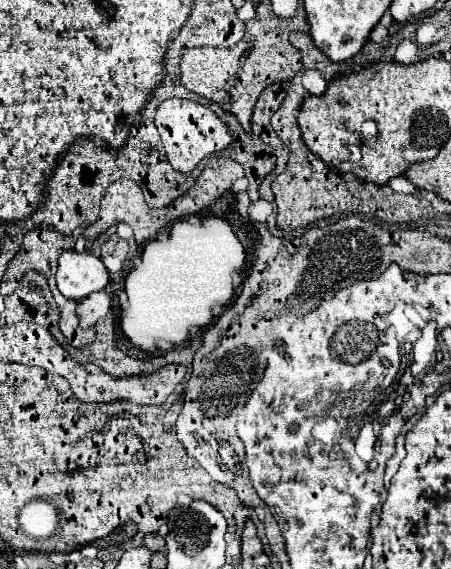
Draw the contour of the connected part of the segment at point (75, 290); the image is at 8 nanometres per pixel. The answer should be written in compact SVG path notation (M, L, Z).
M65 251L59 259L57 287L73 301L81 301L109 283L109 273L99 257L83 251Z

